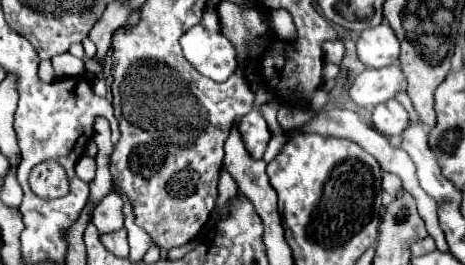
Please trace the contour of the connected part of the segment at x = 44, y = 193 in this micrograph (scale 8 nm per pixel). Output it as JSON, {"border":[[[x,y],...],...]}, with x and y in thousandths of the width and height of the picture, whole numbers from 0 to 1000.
{"border":[[[123,611],[80,619],[62,657],[69,721],[90,751],[120,751],[148,728],[148,687],[140,642]]]}

